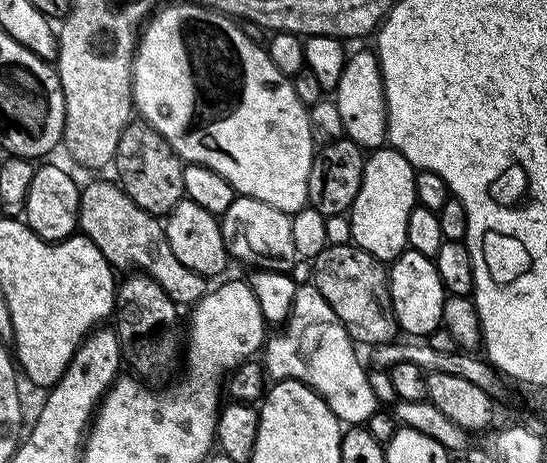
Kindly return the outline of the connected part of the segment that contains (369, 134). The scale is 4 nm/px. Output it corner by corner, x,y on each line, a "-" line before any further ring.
376,51
357,52
348,57
343,66
343,78
335,89
337,116
341,119
341,132
358,144
362,150
376,150
387,140
387,113
385,87

